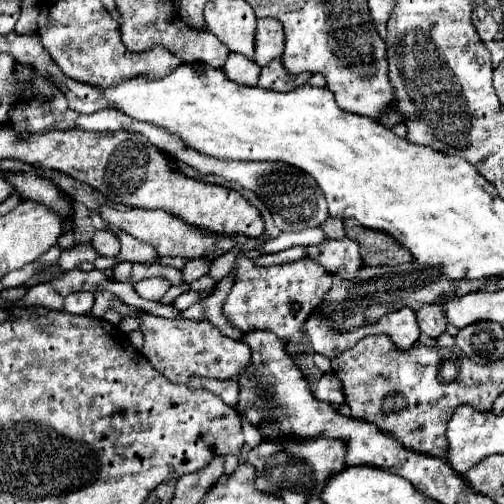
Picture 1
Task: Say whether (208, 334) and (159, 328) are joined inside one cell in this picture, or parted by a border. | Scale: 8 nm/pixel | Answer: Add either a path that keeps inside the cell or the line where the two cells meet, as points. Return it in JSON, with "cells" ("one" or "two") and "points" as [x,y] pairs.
{"cells":"one","points":[[190,327],[186,333]]}

